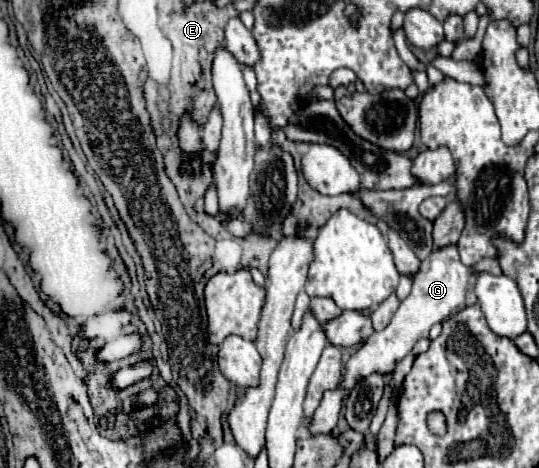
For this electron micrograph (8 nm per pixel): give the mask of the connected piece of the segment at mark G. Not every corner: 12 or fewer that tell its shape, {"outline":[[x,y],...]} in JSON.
{"outline":[[455,246],[431,252],[391,324],[349,358],[309,434],[333,432],[343,402],[373,372],[393,372],[433,324],[465,302]]}

